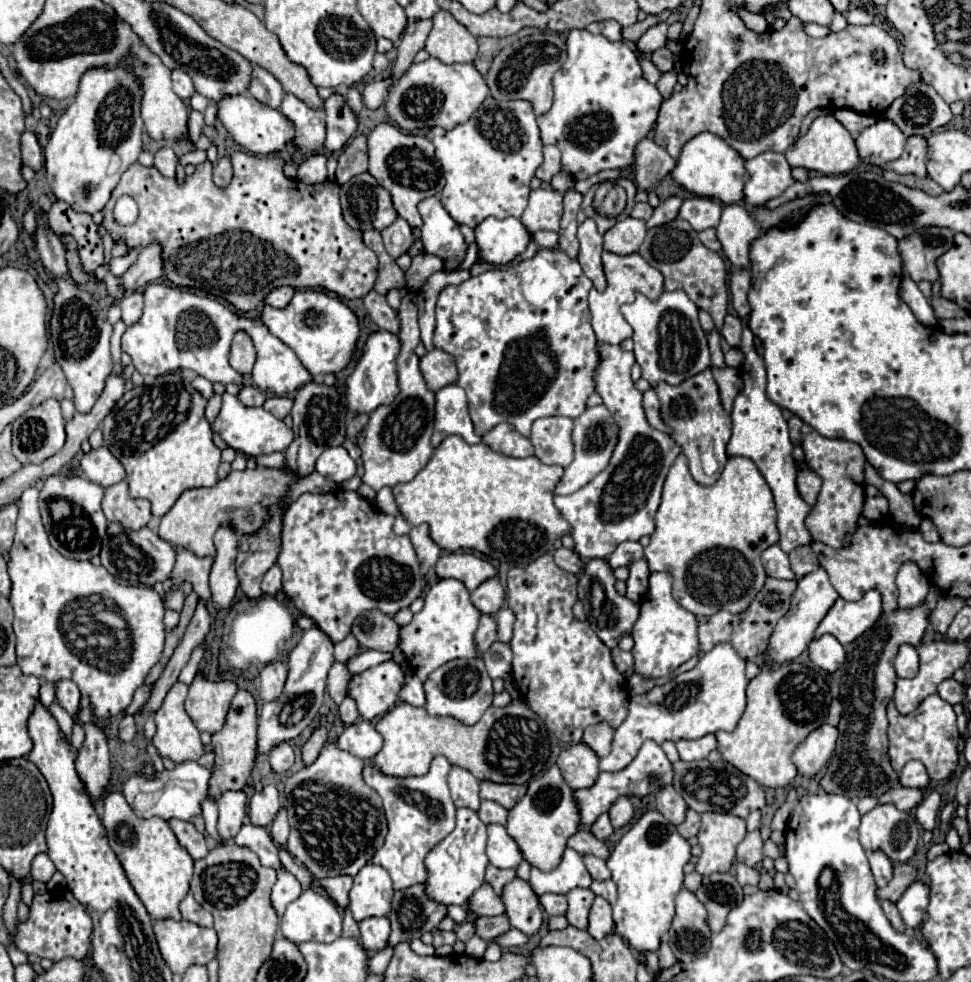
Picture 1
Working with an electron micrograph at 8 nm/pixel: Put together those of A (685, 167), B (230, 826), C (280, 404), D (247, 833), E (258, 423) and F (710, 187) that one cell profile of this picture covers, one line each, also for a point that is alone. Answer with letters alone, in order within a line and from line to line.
A F
B
C
D
E

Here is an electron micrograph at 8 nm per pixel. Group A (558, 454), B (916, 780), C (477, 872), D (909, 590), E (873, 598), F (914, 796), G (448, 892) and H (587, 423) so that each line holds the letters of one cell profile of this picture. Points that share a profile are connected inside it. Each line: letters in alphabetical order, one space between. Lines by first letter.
A
B
C G
D
E
F
H

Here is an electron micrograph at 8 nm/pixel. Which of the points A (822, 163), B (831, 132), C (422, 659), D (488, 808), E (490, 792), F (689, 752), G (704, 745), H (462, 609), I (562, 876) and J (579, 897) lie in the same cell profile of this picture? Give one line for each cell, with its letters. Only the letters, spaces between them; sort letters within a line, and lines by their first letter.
A B
C H
D
E
F G
I
J

